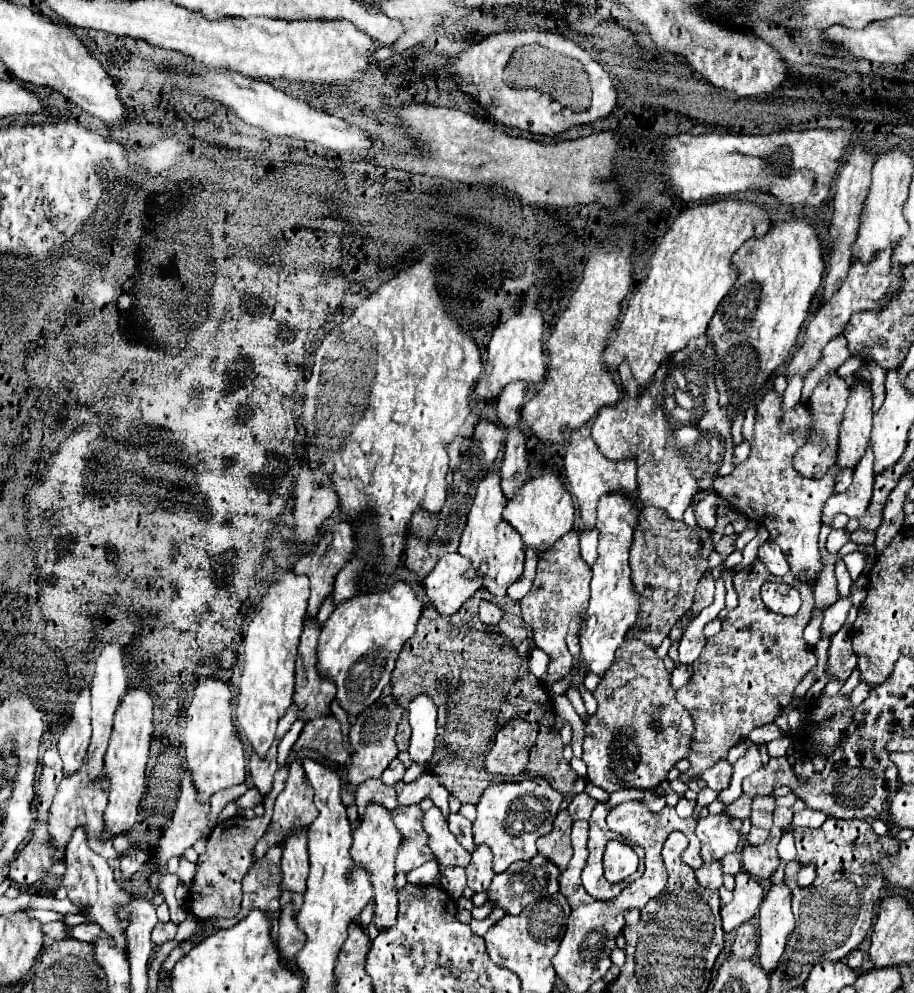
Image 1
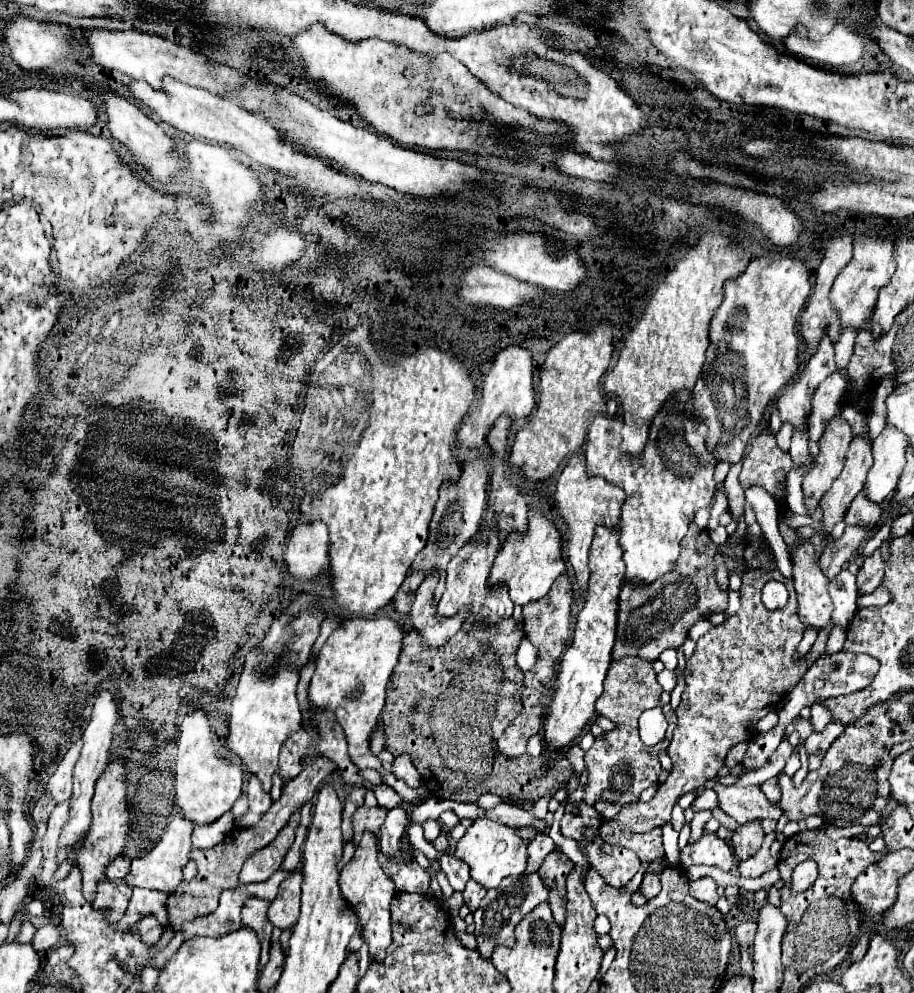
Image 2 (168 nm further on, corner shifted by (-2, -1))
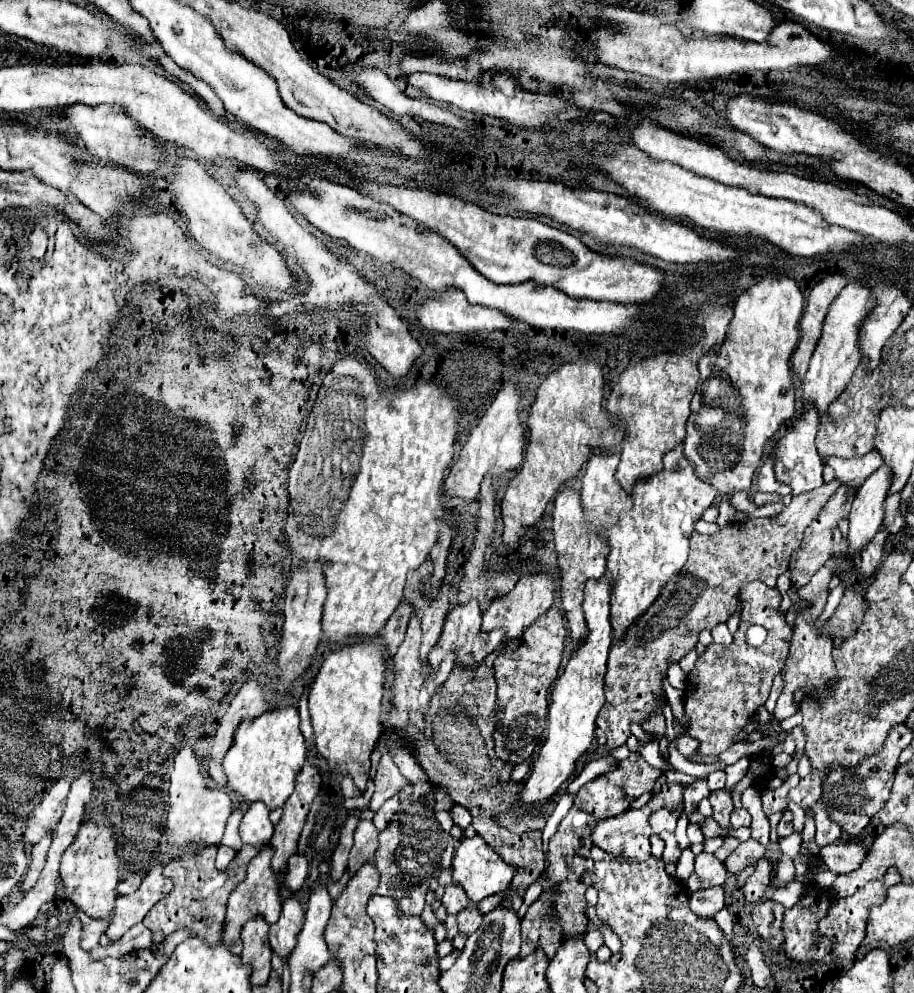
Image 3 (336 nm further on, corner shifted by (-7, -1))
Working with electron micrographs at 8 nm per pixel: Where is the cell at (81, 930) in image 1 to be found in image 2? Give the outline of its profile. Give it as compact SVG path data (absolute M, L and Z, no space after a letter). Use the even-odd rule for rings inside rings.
M45 924L43 928L39 928L31 940L33 950L41 952L41 950L49 950L55 944L59 944L59 928L53 924Z

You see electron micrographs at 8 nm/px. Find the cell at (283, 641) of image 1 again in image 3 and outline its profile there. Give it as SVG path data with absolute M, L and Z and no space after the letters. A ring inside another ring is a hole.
M294 706L264 712L252 720L242 720L234 732L232 746L224 756L228 786L244 796L246 802L262 800L270 810L282 806L292 794L294 776L306 758L306 744L300 732L300 714Z

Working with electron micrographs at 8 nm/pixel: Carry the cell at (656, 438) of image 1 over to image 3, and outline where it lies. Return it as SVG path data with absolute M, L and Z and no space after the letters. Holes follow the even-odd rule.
M684 442L664 454L664 468L658 474L638 480L630 492L626 492L614 476L620 458L618 452L598 452L588 460L582 478L582 504L588 522L606 534L612 548L606 566L608 574L614 578L610 600L614 638L620 638L632 620L644 614L656 600L660 588L682 570L688 558L690 534L718 496L712 484L694 476L696 466L684 458L682 444Z

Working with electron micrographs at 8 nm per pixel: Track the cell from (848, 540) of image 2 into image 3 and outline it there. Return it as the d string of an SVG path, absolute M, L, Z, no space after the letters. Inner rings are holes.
M832 556L826 562L826 566L822 570L818 570L818 574L812 576L812 580L798 590L798 594L800 594L800 606L804 602L812 602L814 604L814 608L812 608L812 620L816 620L816 616L822 614L822 610L826 606L826 600L828 600L828 584L830 584L832 576L836 574L838 562L840 562L840 556Z

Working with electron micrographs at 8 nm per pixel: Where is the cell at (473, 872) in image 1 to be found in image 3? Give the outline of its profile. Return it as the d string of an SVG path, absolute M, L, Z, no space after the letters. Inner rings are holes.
M468 900L468 906L458 914L458 928L460 932L472 934L480 928L480 924L482 924L482 914L478 910L478 902Z

